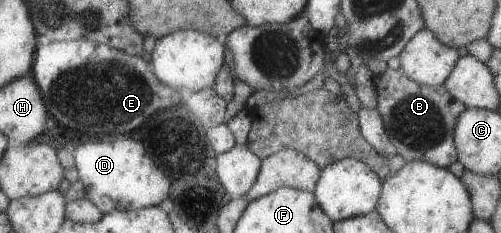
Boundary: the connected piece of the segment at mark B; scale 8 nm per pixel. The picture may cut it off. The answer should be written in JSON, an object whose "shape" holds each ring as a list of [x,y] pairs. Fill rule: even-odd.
{"shape":[[[388,68],[375,80],[375,86],[378,100],[376,109],[383,117],[391,142],[406,162],[425,161],[446,169],[457,162],[454,130],[459,115],[467,108],[445,88],[444,84],[419,84],[412,81],[403,69]]]}

